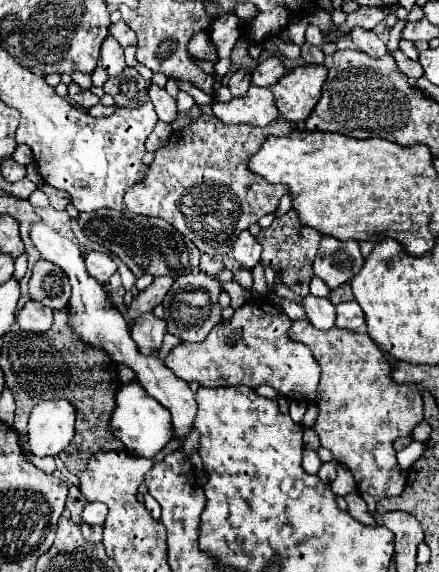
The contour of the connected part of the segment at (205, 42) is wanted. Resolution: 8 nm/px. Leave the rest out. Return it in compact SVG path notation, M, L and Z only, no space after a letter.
M196 33L192 37L192 41L188 43L188 51L196 57L196 59L204 59L204 61L210 61L210 63L216 63L218 61L218 47L216 43L212 41L212 35L210 33Z

